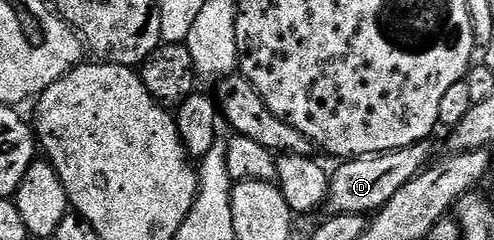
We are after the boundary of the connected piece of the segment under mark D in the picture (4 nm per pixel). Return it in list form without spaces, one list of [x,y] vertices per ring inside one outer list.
[[[430,140],[419,141],[416,145],[410,145],[397,151],[388,153],[374,153],[368,157],[356,157],[342,162],[343,165],[336,173],[332,172],[327,187],[327,200],[325,209],[328,214],[336,213],[361,213],[374,215],[379,212],[405,183],[409,183],[422,173],[428,165],[432,164]]]

